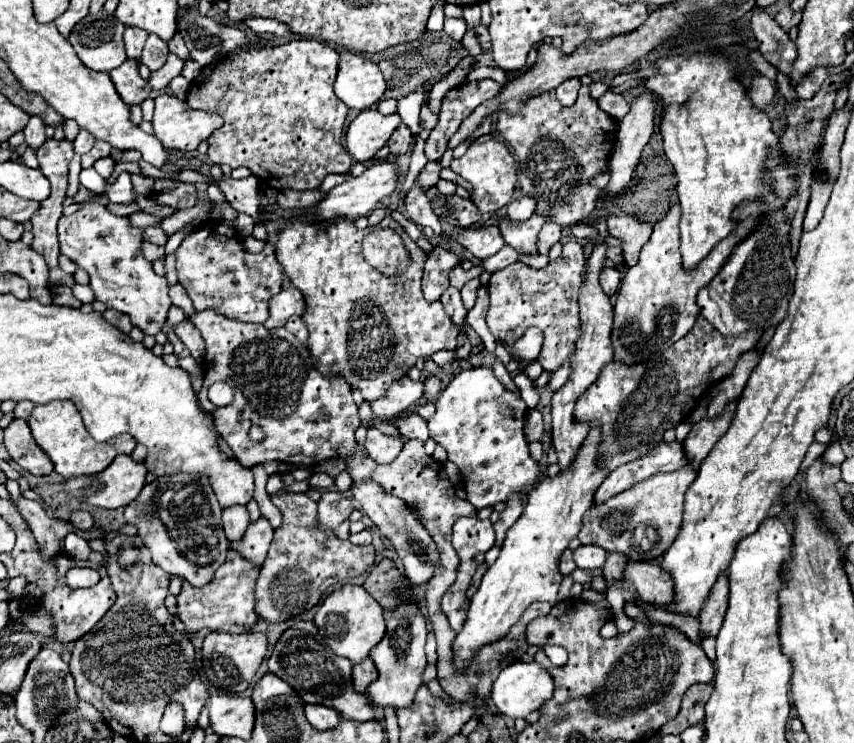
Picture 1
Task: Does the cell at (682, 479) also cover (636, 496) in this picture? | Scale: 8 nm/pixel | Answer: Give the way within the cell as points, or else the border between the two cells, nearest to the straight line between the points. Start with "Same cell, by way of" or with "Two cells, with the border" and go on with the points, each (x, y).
Same cell, by way of (676, 474)

